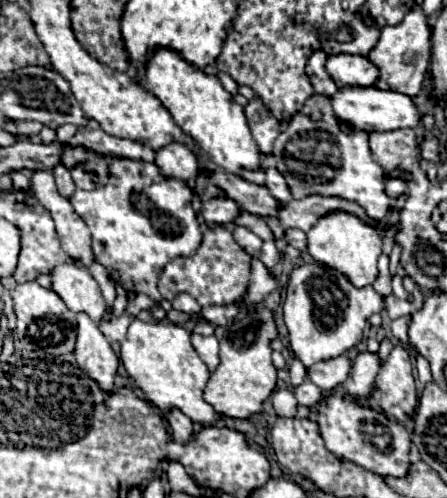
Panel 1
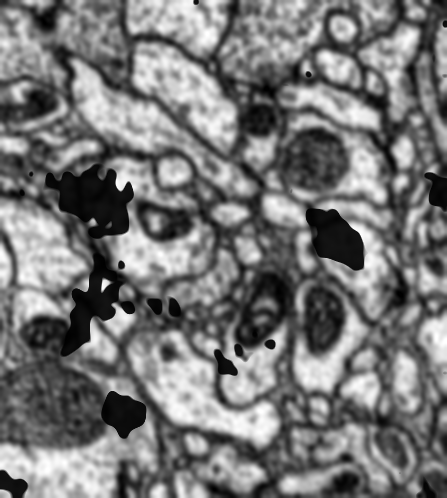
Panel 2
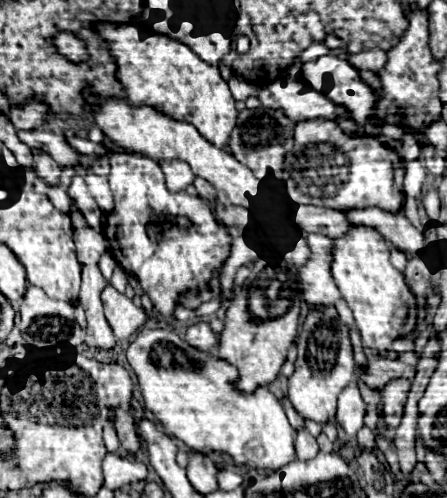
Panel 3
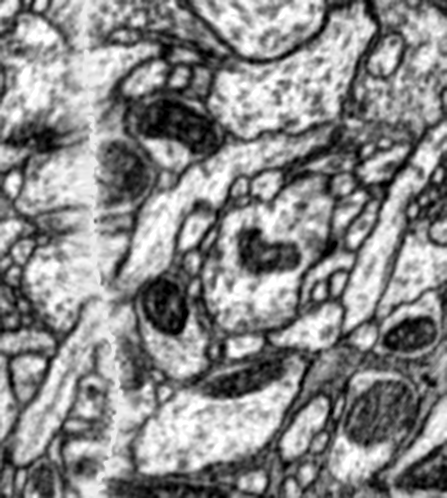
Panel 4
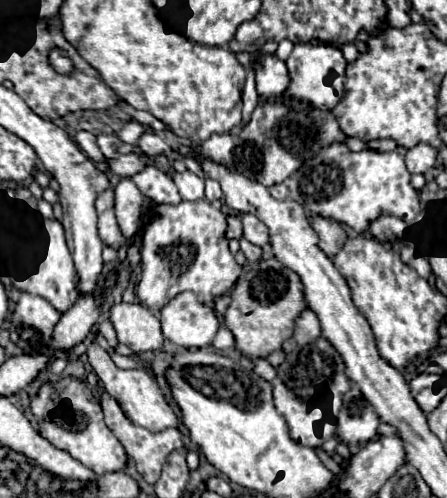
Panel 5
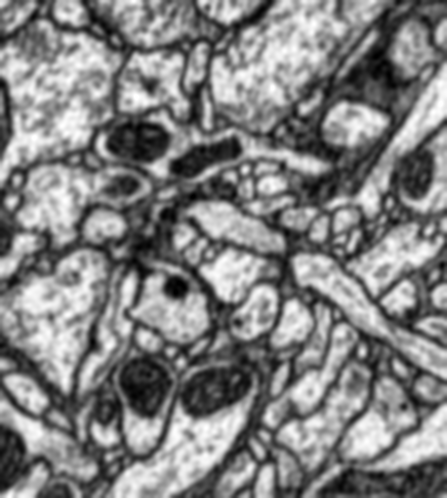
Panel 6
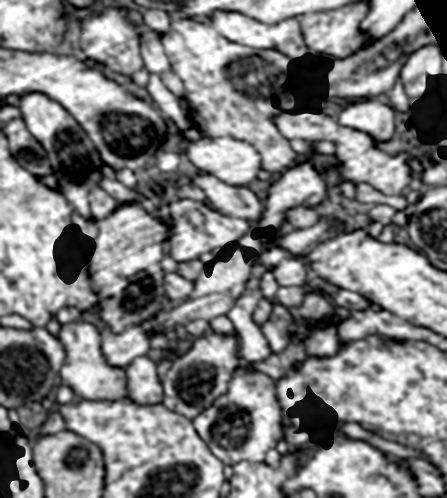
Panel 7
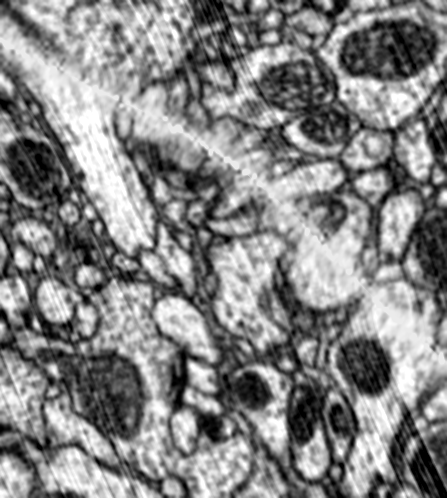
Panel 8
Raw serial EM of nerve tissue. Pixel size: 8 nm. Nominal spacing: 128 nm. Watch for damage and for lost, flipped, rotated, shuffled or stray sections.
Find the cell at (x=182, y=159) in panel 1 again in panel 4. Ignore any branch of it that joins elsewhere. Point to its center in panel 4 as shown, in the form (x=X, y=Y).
(x=265, y=185)

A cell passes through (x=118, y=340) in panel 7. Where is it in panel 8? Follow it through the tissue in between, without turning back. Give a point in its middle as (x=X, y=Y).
(x=374, y=186)

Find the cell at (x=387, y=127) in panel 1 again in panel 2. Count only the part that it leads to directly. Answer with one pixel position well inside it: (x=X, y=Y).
(x=357, y=111)

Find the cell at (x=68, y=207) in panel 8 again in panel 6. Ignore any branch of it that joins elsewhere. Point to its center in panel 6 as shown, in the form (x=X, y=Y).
(x=343, y=220)

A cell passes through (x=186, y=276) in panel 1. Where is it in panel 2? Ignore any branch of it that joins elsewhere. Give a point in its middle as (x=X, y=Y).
(x=217, y=284)

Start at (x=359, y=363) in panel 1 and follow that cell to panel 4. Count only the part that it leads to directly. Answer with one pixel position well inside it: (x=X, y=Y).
(x=87, y=407)

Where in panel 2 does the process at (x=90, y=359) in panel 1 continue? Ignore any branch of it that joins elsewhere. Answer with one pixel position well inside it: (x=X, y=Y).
(x=96, y=344)

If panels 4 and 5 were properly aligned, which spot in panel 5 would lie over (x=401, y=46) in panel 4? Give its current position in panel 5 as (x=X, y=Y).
(x=44, y=50)

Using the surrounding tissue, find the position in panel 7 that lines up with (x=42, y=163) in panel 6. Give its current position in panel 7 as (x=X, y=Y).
(x=119, y=408)

